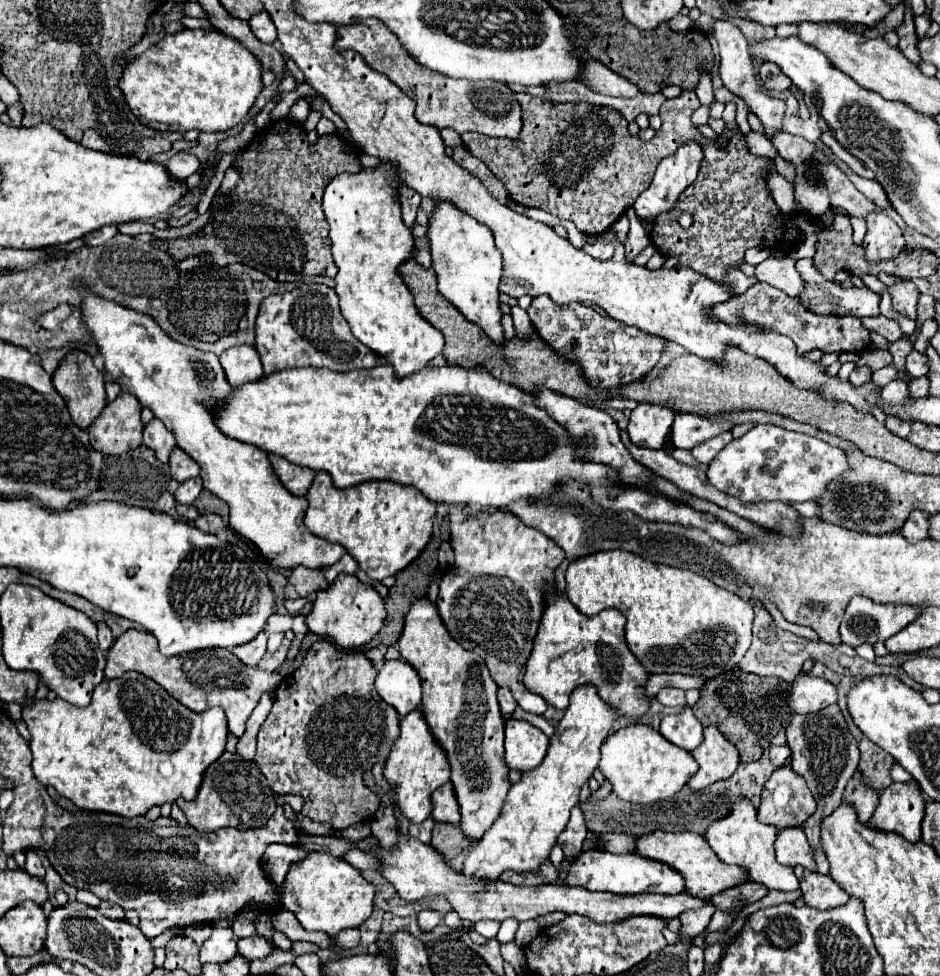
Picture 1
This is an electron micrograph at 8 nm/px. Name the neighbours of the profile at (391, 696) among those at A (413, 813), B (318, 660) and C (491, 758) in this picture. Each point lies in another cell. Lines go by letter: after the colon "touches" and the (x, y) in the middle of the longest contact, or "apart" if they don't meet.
A: touches (410, 712)
B: touches (384, 699)
C: touches (418, 677)

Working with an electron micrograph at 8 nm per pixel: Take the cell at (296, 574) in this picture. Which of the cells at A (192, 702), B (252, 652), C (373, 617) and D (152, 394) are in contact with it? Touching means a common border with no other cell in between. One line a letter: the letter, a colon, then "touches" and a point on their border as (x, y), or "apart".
A: apart
B: apart
C: touches (321, 588)
D: touches (306, 566)

